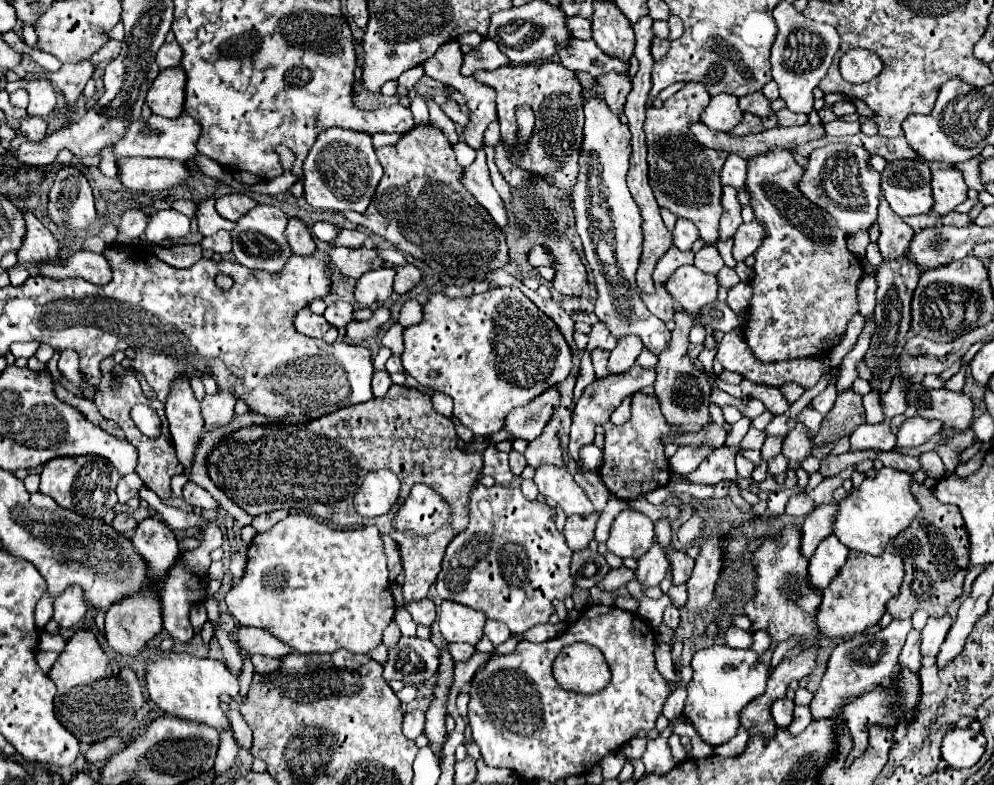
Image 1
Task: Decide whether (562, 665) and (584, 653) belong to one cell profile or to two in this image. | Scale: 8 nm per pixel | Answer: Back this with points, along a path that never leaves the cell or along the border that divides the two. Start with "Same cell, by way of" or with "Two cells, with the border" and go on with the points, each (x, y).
Same cell, by way of (573, 663)

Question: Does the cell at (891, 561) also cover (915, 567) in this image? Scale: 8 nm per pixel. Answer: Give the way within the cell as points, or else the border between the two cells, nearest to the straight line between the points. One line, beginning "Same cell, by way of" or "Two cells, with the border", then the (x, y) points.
Two cells, with the border (887, 611), (888, 602), (900, 593), (900, 586), (905, 574), (904, 559), (898, 548), (896, 548), (895, 538)

